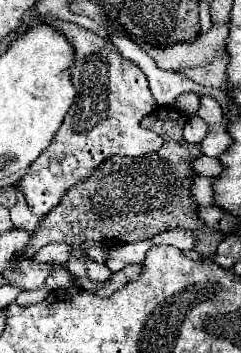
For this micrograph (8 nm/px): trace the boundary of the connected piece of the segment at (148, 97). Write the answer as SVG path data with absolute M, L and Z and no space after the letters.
M45 19L43 23L53 25L75 47L75 65L71 67L71 77L77 89L77 99L65 115L65 121L55 133L51 145L39 155L19 183L27 197L29 209L39 217L47 215L69 187L85 181L109 157L141 157L159 151L163 145L163 139L157 133L141 129L141 119L157 107L145 73L117 53L109 39L93 35L91 31L67 21Z

